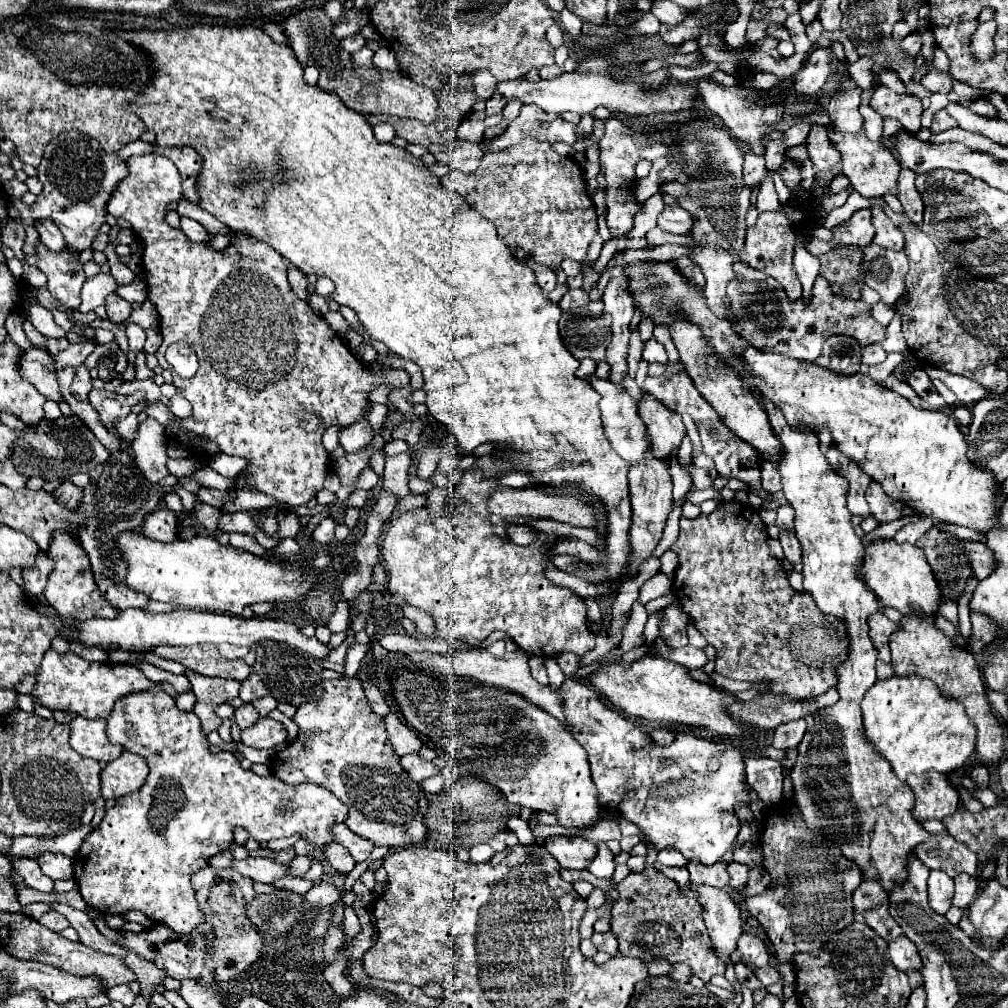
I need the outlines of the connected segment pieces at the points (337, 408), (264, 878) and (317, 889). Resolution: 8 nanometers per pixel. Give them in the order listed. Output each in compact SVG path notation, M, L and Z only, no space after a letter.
M155 153L141 155L141 157L129 157L127 167L129 167L129 175L115 189L111 201L107 203L107 211L113 217L121 217L121 219L129 221L135 235L143 243L143 267L145 267L145 279L147 279L147 285L149 285L147 299L155 305L155 311L159 315L159 331L163 335L163 343L161 343L159 351L155 353L157 359L159 359L159 367L163 367L165 349L175 341L189 341L189 345L193 345L193 349L197 351L197 357L199 357L199 371L191 379L173 377L173 385L177 387L177 391L193 405L193 415L189 419L181 419L177 423L181 427L185 427L187 431L191 431L193 437L201 435L201 437L207 437L207 439L215 441L217 445L221 445L223 453L231 456L247 457L251 461L251 467L247 467L247 479L237 477L237 485L247 483L247 485L259 489L261 493L267 493L267 495L271 495L271 497L275 497L275 499L279 499L283 503L289 503L289 505L307 503L311 497L315 497L323 489L323 481L327 477L329 455L327 455L325 447L321 445L321 437L323 437L325 430L332 425L343 428L359 422L371 409L369 395L371 395L373 389L377 389L379 385L391 385L391 389L403 389L403 387L409 385L409 375L403 369L373 371L373 369L367 369L361 361L357 361L353 357L351 349L327 325L327 321L321 315L313 313L313 309L291 291L291 285L287 281L287 265L285 265L283 257L271 245L267 245L267 243L263 243L259 239L251 239L247 235L235 235L235 241L227 249L215 251L209 243L195 243L181 229L169 227L169 223L165 221L167 205L171 201L181 199L181 175L179 175L177 167L167 157L161 157L161 155L155 155Z
M247 857L243 861L233 859L231 869L243 877L249 877L249 879L261 881L261 883L271 883L273 879L287 875L287 871L285 871L287 865L281 865L271 859L263 859L263 857Z
M327 881L311 887L311 891L305 895L305 901L311 907L325 907L325 905L331 905L339 899L341 899L341 891L333 883L327 883Z

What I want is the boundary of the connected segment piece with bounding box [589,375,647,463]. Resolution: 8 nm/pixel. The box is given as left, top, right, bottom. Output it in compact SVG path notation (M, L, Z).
M591 375L589 377L589 383L595 387L595 391L601 395L601 403L599 403L599 409L601 409L601 419L603 419L603 431L607 435L607 439L611 441L613 449L623 457L627 459L629 463L637 461L641 457L641 453L647 449L647 429L643 427L643 421L639 419L639 413L637 413L637 401L619 385L613 385L605 379L599 379L597 375Z

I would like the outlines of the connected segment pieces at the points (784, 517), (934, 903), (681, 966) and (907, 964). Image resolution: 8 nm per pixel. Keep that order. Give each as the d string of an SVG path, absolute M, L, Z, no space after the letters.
M779 507L777 509L777 527L783 529L783 531L795 531L795 525L793 525L793 511L791 507Z
M931 871L929 875L929 905L939 915L945 915L953 899L953 879L943 871Z
M675 963L673 965L675 967L675 971L669 975L671 979L675 979L675 981L681 981L681 983L689 983L689 979L691 979L691 969L685 965L685 963Z
M901 935L899 939L889 941L889 957L891 957L891 963L893 963L899 971L921 969L919 951L917 951L917 947L915 947L905 935Z

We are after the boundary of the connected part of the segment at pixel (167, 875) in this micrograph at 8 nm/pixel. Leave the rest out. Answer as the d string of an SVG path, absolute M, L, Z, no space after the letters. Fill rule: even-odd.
M159 687L119 699L107 717L107 737L111 743L119 743L125 751L145 757L149 775L139 791L117 799L115 807L105 813L99 827L93 829L75 857L77 887L85 903L103 915L121 915L137 909L151 921L167 923L175 931L191 931L203 921L203 913L197 907L195 891L191 887L191 873L205 867L215 853L231 847L235 827L247 829L259 843L299 833L301 839L323 851L327 843L335 841L331 827L347 819L347 807L339 803L331 791L319 785L287 785L281 779L275 779L275 775L259 777L251 769L243 769L231 751L211 755L197 715L179 711L175 699Z

